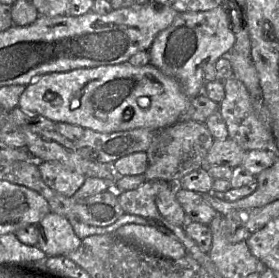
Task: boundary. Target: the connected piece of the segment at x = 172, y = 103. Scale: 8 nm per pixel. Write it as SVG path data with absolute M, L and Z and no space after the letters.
M123 62L115 65L78 68L67 72L48 73L29 83L19 98L18 107L29 114L44 116L55 123L66 122L101 133L148 128L153 131L173 125L186 118L190 100L180 83L152 64L133 66Z

